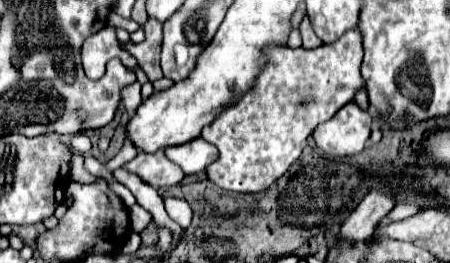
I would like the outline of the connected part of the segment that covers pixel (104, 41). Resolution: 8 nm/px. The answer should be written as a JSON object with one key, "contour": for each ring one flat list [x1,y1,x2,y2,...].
{"contour":[[109,25,105,29,89,35,81,47,81,63,83,63,85,75,89,79,99,79,105,71,107,61,113,57,123,59,123,65,129,71,137,69,137,59,119,47,115,27,109,27]]}

